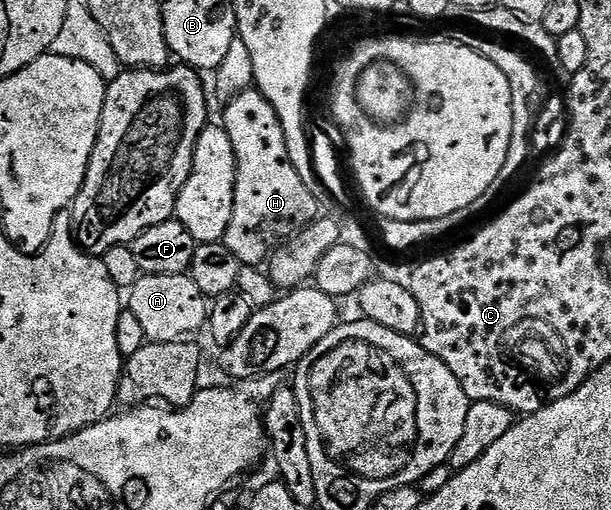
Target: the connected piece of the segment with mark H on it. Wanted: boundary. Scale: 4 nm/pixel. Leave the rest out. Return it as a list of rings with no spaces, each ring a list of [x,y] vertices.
[[[249,88],[237,94],[223,107],[222,125],[230,136],[230,144],[234,144],[236,157],[236,191],[234,192],[234,212],[230,216],[230,224],[223,236],[223,244],[238,256],[241,267],[260,268],[272,257],[272,251],[283,246],[289,238],[293,238],[301,230],[305,230],[318,217],[318,203],[302,184],[302,176],[294,168],[290,160],[290,152],[286,148],[286,136],[282,132],[282,124],[278,120],[278,112],[262,96],[260,91]]]

